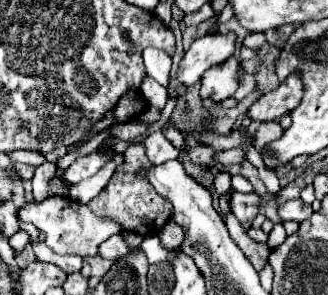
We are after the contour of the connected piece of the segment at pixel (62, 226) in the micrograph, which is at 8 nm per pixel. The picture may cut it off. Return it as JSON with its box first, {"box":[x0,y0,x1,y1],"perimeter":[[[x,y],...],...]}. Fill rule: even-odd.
{"box":[18,198,122,258],"perimeter":[[[46,198],[44,202],[30,202],[24,208],[18,210],[18,218],[22,222],[30,222],[34,224],[44,236],[46,236],[46,244],[56,252],[56,254],[76,254],[82,258],[94,256],[98,254],[98,246],[108,240],[110,236],[122,232],[122,228],[112,222],[112,220],[100,220],[98,216],[94,216],[90,212],[88,206],[70,200],[70,198]]]}

